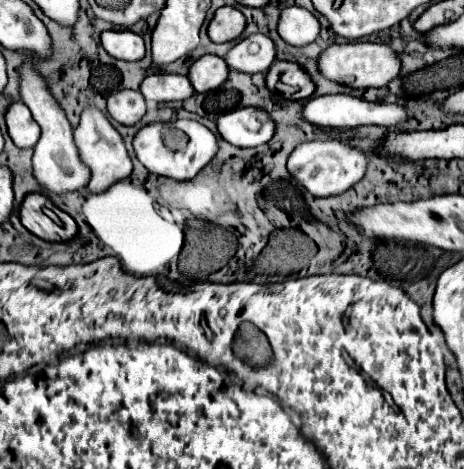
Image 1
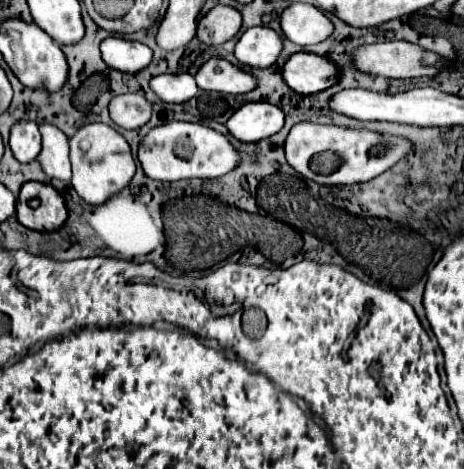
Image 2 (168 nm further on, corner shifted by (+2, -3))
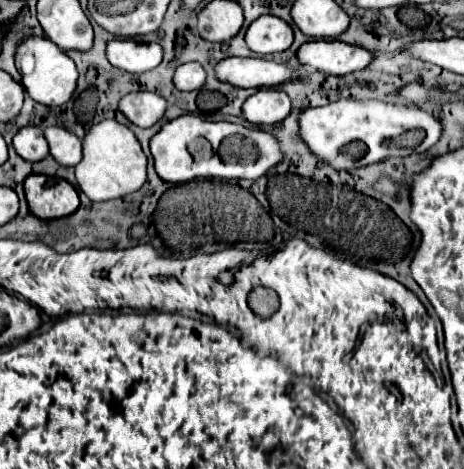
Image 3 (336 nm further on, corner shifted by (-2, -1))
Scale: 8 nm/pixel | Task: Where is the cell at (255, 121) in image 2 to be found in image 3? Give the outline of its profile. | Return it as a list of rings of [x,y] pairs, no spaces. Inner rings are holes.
[[[260,89],[242,105],[242,115],[252,125],[276,125],[292,113],[290,99],[284,91]]]

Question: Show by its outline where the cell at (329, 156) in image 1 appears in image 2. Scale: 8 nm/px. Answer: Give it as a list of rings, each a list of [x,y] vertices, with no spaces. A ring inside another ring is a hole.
[[[296,123],[286,139],[286,159],[288,163],[302,173],[304,177],[322,183],[322,185],[352,185],[370,181],[376,175],[390,169],[398,159],[404,159],[412,151],[412,143],[408,139],[400,139],[394,135],[382,135],[370,129],[348,129],[340,125],[320,125],[320,123]],[[334,151],[342,159],[340,167],[328,175],[320,175],[312,169],[310,161],[316,153]]]

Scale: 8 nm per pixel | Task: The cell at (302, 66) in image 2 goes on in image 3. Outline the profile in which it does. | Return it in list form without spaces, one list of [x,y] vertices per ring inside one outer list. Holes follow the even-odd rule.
[[[310,41],[298,49],[298,61],[326,77],[344,77],[368,67],[370,53],[342,41]]]

